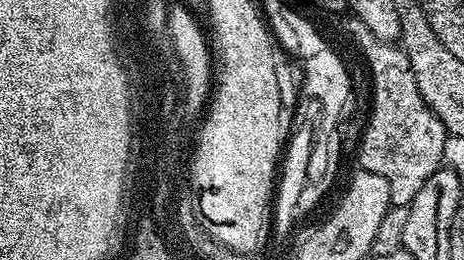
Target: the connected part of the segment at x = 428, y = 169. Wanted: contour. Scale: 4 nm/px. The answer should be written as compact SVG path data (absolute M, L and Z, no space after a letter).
M350 16L349 33L353 36L353 41L357 44L359 52L365 56L365 61L369 64L369 73L373 76L373 110L370 108L367 113L367 124L360 138L359 156L361 155L361 169L371 171L375 175L383 175L387 179L389 188L389 204L410 205L419 195L419 187L435 175L435 171L443 165L443 143L446 139L445 125L436 115L434 115L423 95L419 91L419 83L415 83L415 71L411 71L411 59L407 59L404 48L400 44L392 41L380 41L363 27L363 23L357 17Z

